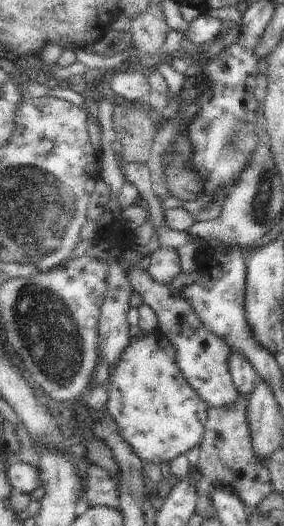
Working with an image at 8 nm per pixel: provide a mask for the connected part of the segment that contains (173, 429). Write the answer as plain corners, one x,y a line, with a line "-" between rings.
161,329
139,336
134,332
117,369
111,369
107,407
121,427
121,435
149,463
173,461
202,445
208,433
210,405
189,383
178,363
179,347

